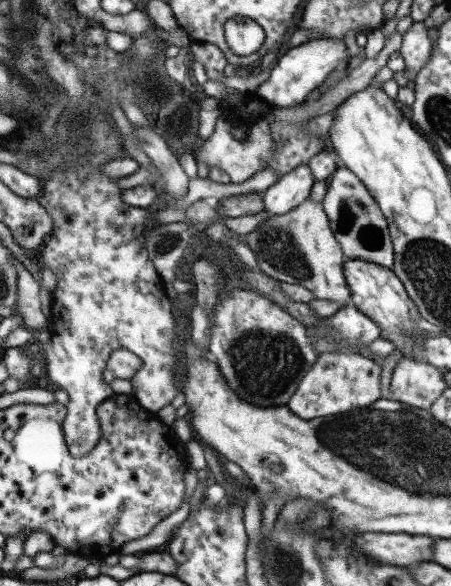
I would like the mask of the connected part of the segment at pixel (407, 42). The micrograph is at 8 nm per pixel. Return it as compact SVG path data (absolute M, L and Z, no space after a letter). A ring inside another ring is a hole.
M412 22L411 26L402 34L399 48L405 69L416 74L427 62L430 50L430 40L426 36L424 23Z

